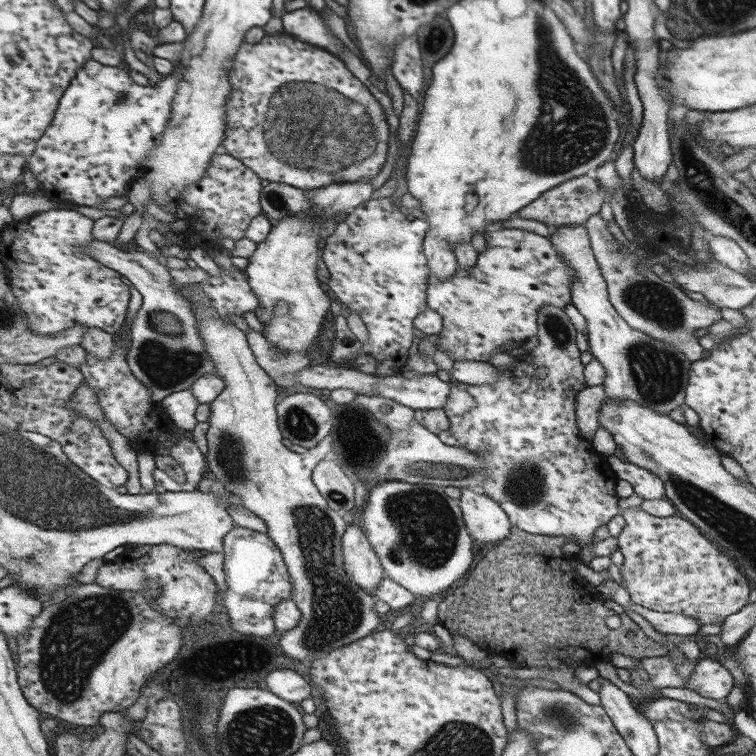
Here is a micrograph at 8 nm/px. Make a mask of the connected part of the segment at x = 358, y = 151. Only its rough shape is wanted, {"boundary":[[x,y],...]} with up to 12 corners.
{"boundary":[[290,33],[241,44],[224,149],[298,189],[390,162],[390,110]]}

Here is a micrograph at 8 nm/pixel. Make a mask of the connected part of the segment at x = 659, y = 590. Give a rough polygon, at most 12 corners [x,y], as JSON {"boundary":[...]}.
{"boundary":[[624,509],[632,603],[723,624],[746,575],[689,519]]}

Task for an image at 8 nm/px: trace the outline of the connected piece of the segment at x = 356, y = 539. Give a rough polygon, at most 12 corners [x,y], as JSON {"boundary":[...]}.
{"boundary":[[349,523],[342,558],[352,582],[374,596],[384,571],[360,526]]}

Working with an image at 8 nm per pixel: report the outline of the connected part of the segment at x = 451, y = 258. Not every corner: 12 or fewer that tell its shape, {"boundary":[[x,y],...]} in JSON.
{"boundary":[[433,232],[425,251],[435,277],[450,280],[459,273],[454,248]]}

